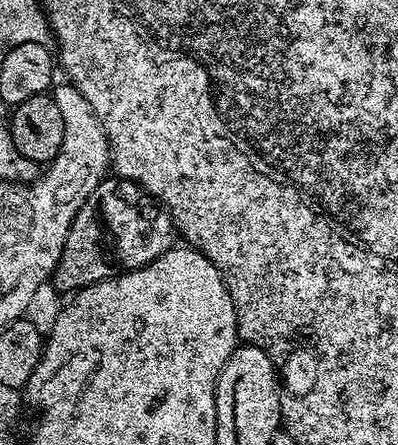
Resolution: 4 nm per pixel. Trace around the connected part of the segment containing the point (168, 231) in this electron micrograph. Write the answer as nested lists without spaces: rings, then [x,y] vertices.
[[[105,176],[74,215],[50,285],[60,293],[75,294],[77,289],[85,289],[107,277],[150,264],[167,249],[173,248],[175,241],[172,240],[177,237],[172,216],[141,185],[124,177]]]

